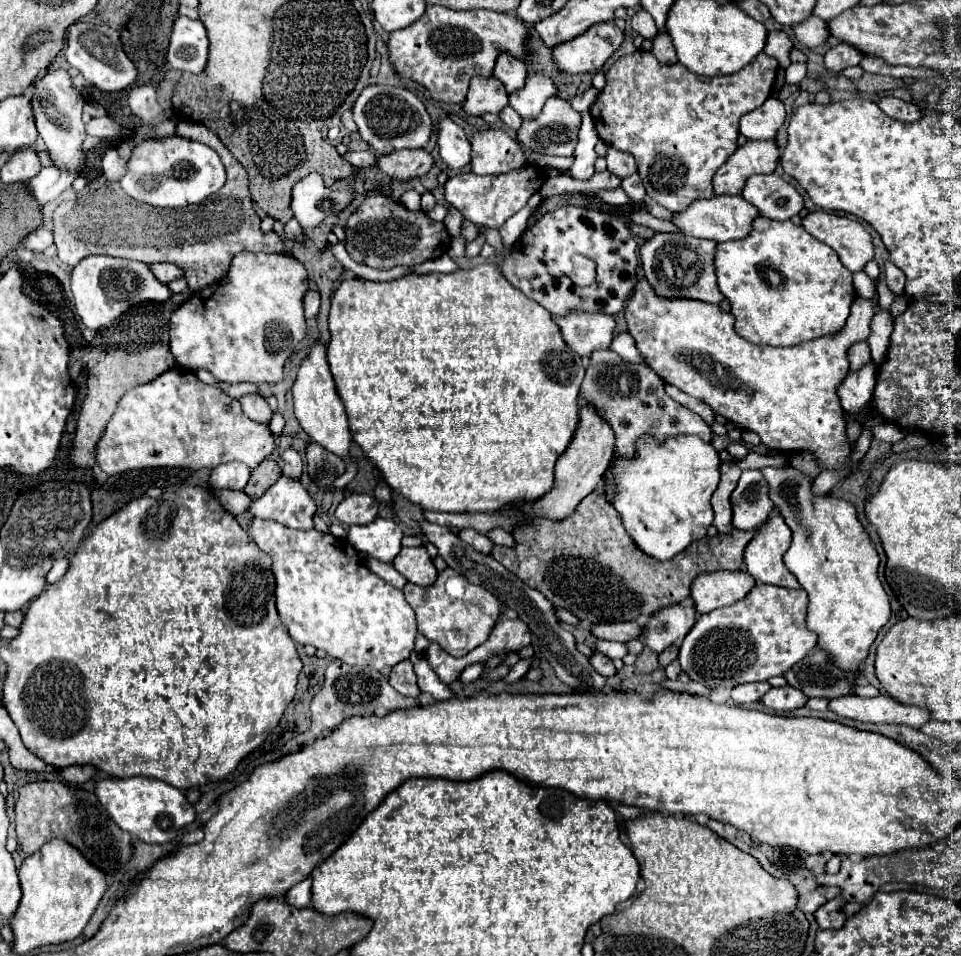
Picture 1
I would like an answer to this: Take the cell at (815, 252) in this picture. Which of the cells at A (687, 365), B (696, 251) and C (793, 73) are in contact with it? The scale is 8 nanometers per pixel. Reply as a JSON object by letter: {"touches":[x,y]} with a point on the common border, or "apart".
{"A":{"touches":[793,345]},"B":{"touches":[715,273]},"C":"apart"}

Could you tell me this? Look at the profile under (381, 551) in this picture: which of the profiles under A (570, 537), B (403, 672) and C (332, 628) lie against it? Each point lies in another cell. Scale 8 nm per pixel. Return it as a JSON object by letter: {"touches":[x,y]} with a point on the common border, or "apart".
{"A":"apart","B":"apart","C":{"touches":[352,546]}}

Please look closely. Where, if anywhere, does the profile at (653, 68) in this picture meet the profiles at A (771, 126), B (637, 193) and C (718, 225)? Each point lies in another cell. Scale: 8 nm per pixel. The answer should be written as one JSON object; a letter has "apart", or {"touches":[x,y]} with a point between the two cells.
{"A":{"touches":[751,110]},"B":{"touches":[642,183]},"C":{"touches":[692,202]}}

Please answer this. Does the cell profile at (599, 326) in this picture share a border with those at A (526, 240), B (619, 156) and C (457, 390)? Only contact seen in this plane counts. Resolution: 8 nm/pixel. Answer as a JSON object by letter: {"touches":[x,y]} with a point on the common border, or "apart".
{"A":{"touches":[583,311]},"B":"apart","C":{"touches":[564,338]}}

